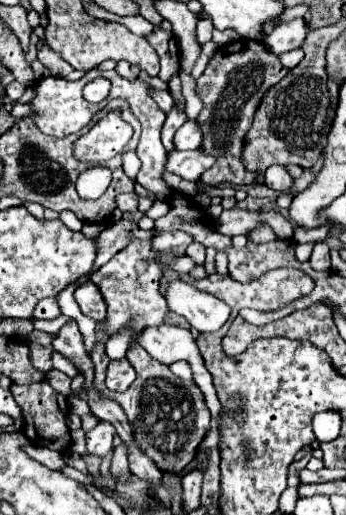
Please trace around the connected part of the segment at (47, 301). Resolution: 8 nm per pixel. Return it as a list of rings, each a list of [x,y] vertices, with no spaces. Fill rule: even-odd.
[[[43,298],[43,302],[37,304],[31,320],[51,320],[51,318],[57,318],[61,312],[59,312],[59,304],[55,298]]]

